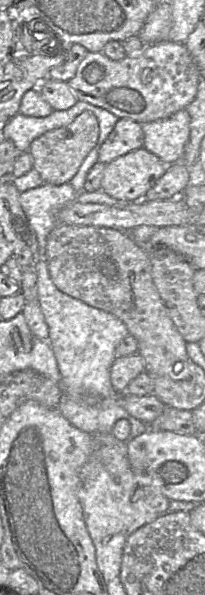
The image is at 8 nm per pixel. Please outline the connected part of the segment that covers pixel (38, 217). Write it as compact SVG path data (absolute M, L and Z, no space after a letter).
M69 182L60 185L43 183L39 187L20 193L21 207L35 236L35 265L39 260L46 261L47 236L59 225L58 212L65 205L75 201L77 195Z

